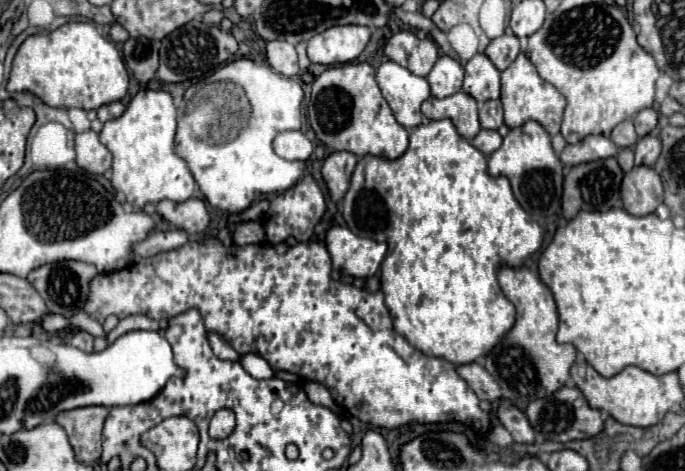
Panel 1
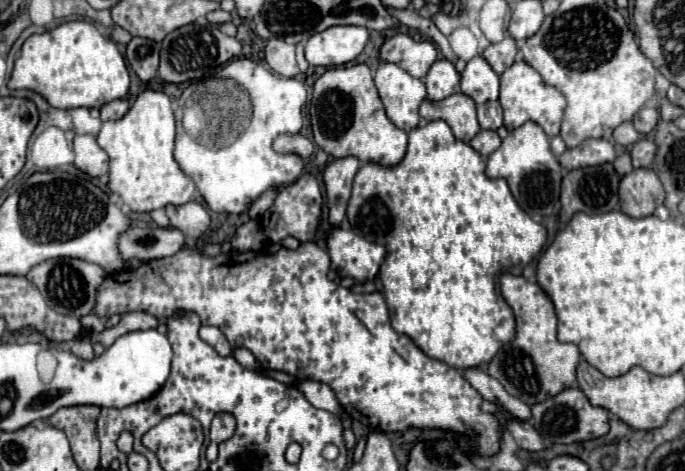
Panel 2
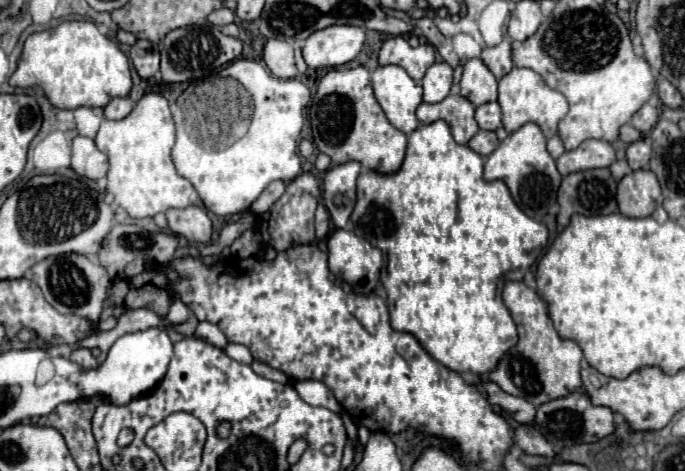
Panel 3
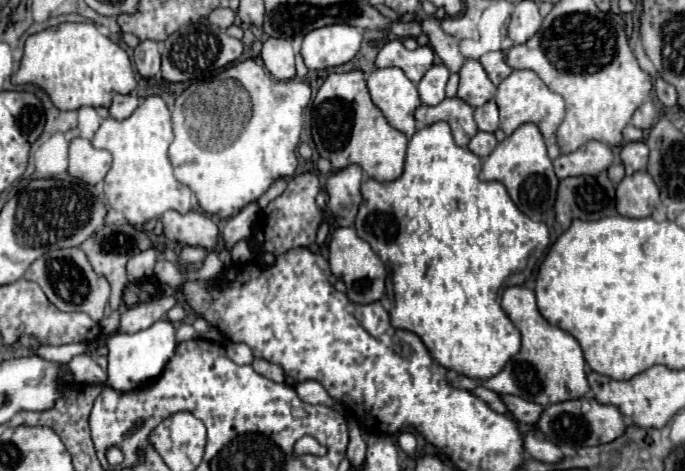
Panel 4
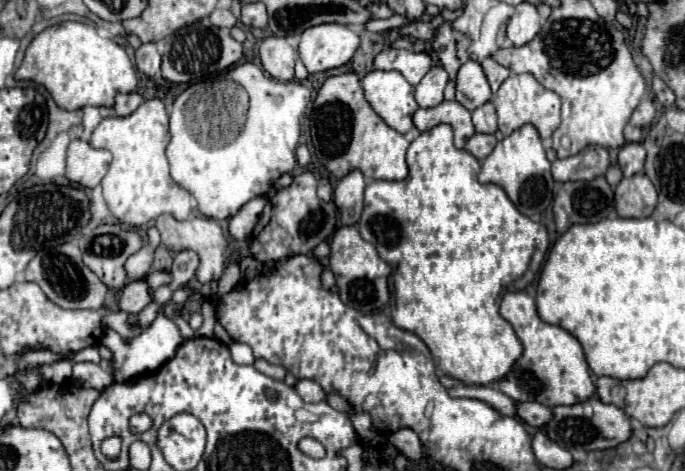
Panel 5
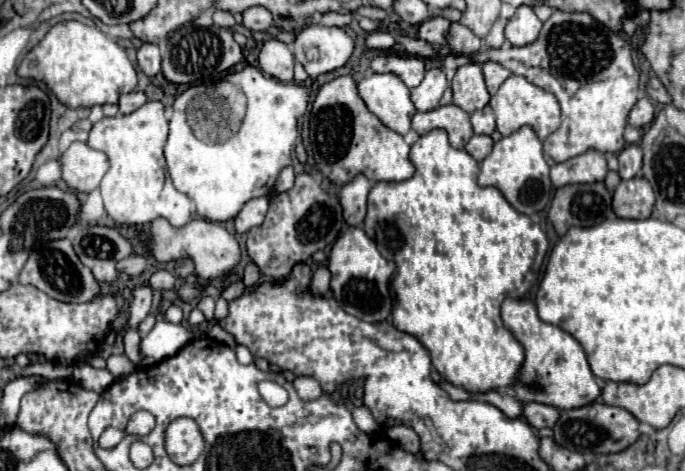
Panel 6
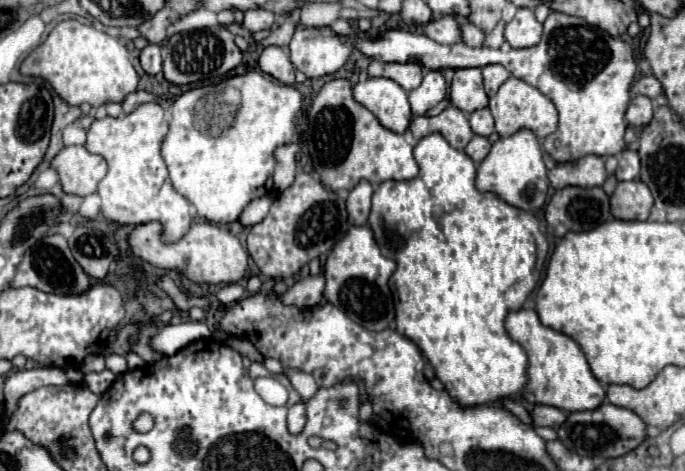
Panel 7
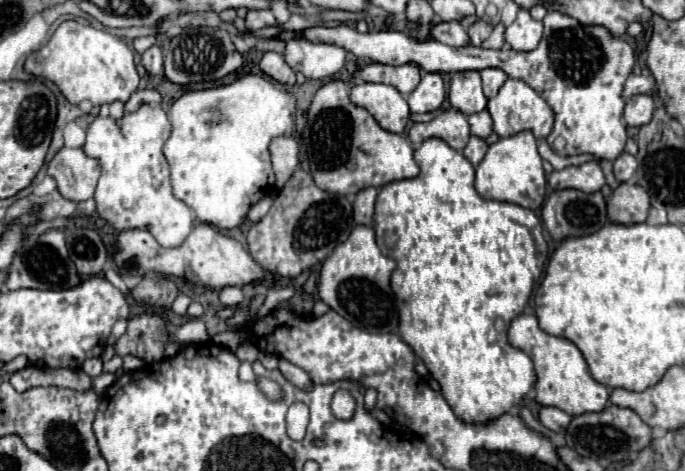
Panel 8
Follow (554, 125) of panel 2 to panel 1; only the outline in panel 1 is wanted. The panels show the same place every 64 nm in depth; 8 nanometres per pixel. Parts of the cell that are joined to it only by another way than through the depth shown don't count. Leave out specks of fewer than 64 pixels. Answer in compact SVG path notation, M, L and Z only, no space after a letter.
M520 54L504 72L502 72L502 94L500 94L502 106L504 106L504 124L508 128L516 128L522 126L528 120L536 120L538 124L544 126L544 130L550 136L556 136L560 132L560 124L562 124L562 114L566 108L566 100L564 96L548 82L544 82L536 68L532 66L532 62Z

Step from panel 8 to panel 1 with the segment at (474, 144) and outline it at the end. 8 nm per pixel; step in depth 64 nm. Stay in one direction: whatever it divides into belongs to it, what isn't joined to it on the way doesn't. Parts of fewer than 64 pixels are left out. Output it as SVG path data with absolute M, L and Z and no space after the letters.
M480 130L478 136L472 140L472 144L482 152L482 154L492 154L494 150L500 148L502 136L496 130Z

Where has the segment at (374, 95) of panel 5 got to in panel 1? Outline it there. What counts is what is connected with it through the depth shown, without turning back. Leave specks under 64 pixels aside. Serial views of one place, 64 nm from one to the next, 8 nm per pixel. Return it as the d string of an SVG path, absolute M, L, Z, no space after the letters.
M384 60L376 72L376 82L398 124L406 130L422 124L420 104L430 96L426 78L414 76L396 62Z

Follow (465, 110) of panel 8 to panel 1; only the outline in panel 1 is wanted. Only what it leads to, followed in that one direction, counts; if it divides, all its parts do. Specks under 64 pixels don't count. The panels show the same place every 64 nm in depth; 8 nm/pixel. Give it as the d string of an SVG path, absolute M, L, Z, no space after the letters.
M476 54L472 60L468 60L464 70L462 90L476 102L496 100L500 96L500 72L484 54Z

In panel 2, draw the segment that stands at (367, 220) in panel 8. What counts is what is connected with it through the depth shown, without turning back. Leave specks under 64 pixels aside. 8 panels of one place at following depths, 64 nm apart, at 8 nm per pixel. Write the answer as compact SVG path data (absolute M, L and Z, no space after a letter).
M352 156L332 160L324 168L324 186L326 186L326 198L328 198L328 210L330 210L330 224L340 226L346 218L348 200L352 196L352 180L356 172L360 170L360 162Z

